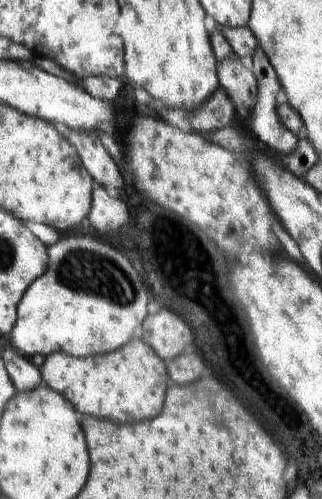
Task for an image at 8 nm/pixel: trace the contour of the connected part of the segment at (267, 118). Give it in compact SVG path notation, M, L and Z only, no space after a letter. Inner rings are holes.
M257 42L257 50L249 62L257 81L257 102L251 111L251 130L255 137L265 142L269 148L280 152L282 156L289 156L297 148L296 137L288 128L279 122L277 116L277 93L281 90L279 78L269 62L263 48Z

